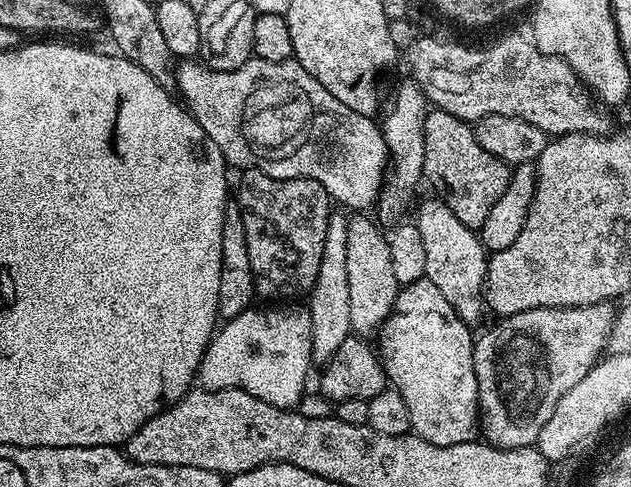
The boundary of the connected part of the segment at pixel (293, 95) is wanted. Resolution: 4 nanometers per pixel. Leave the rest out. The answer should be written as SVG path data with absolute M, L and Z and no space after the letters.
M252 56L248 63L235 71L214 71L204 64L198 63L196 65L197 63L196 60L185 59L178 64L181 66L176 66L175 89L180 100L196 117L199 127L203 127L205 136L215 143L215 147L219 147L219 151L225 156L226 162L230 166L238 165L238 170L241 171L257 169L260 173L266 173L269 177L275 178L276 181L317 181L325 188L327 195L336 204L338 201L339 204L346 205L346 207L341 206L346 210L353 209L349 211L369 211L376 206L377 199L383 190L383 182L387 177L387 166L390 164L390 159L385 136L381 134L381 130L376 124L373 126L375 123L373 117L364 117L359 115L359 111L351 111L351 107L343 107L343 103L339 103L339 99L335 99L335 95L331 95L331 91L327 91L327 87L323 87L323 83L319 83L319 79L311 76L296 59L290 59L276 65L275 63L267 63L267 59Z

